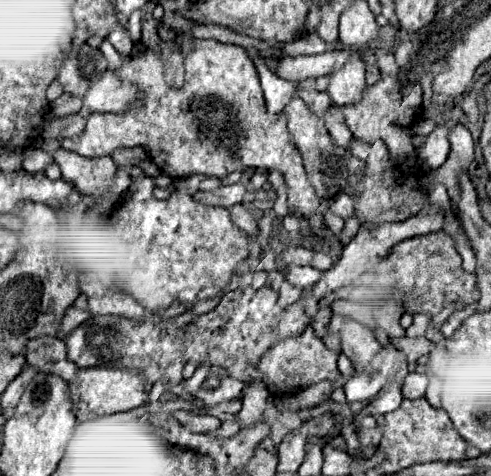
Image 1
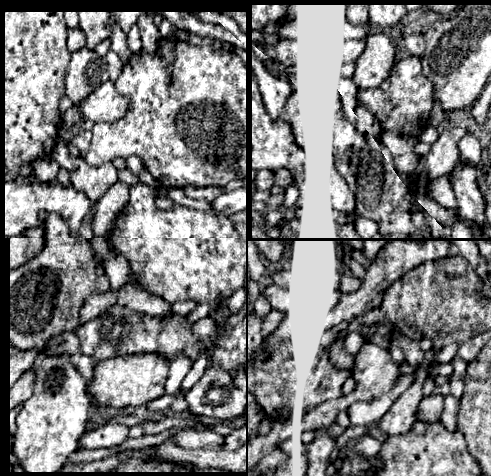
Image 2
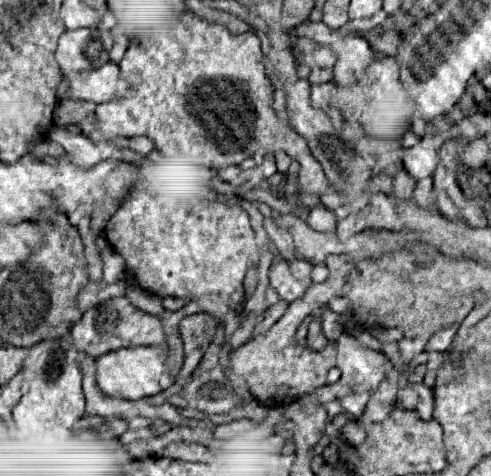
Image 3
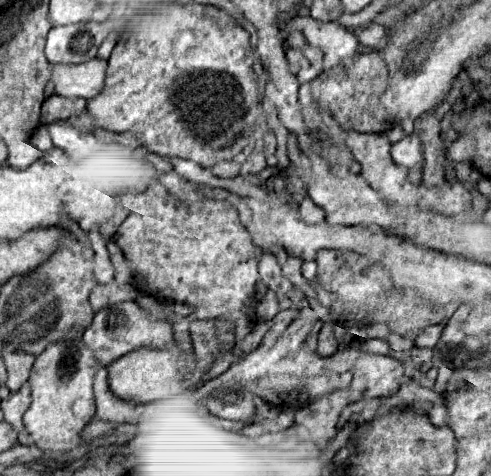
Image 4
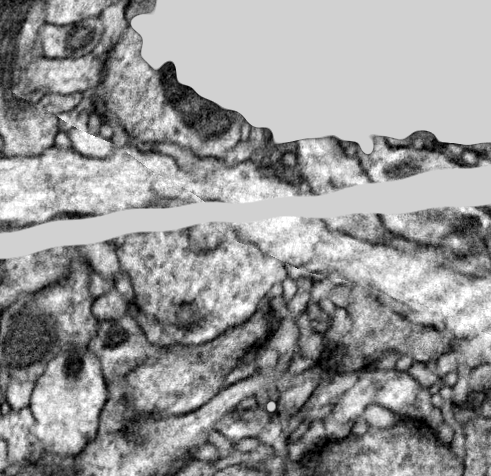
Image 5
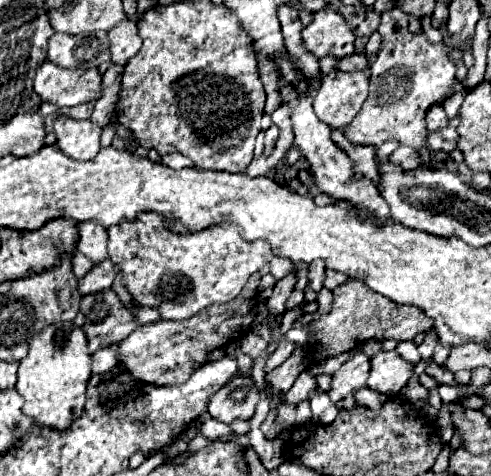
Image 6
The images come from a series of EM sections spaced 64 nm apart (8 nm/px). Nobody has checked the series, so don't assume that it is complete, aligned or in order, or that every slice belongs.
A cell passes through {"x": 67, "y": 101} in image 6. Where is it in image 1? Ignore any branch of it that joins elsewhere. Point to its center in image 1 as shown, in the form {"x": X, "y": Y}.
{"x": 112, "y": 95}

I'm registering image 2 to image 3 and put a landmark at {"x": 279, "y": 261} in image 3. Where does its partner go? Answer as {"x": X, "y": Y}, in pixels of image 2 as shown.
{"x": 269, "y": 273}

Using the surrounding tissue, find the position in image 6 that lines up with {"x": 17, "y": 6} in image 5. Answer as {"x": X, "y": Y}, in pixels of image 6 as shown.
{"x": 29, "y": 15}

